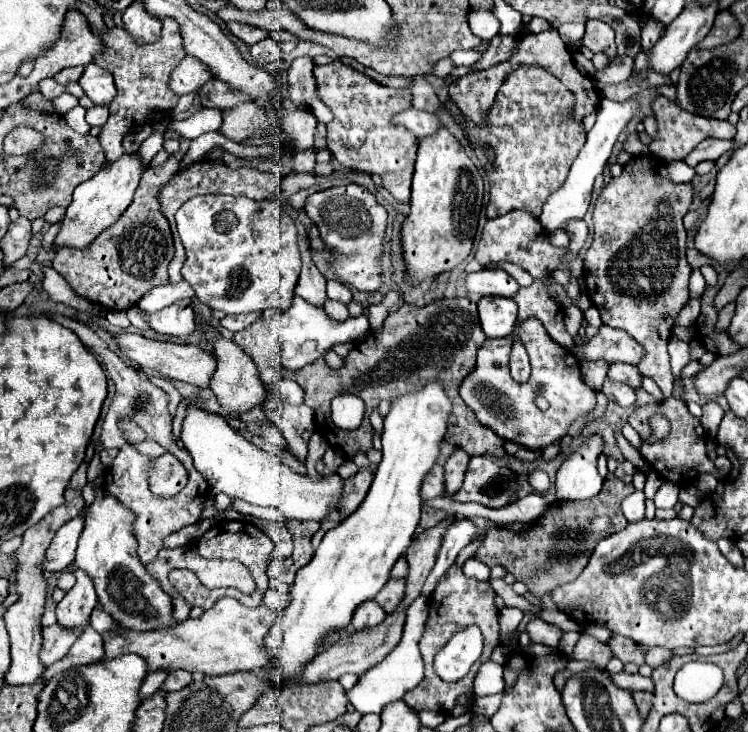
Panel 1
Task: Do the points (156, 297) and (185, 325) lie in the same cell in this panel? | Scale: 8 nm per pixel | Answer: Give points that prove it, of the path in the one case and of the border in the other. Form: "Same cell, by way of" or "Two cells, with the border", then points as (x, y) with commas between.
Two cells, with the border (144, 311), (159, 311), (179, 300), (185, 298), (192, 299)

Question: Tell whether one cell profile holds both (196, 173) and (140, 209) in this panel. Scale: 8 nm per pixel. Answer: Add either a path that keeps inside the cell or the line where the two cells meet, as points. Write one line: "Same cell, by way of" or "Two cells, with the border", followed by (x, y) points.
Two cells, with the border (171, 230), (169, 221), (161, 212), (158, 195), (161, 188), (169, 180), (172, 180), (173, 176), (176, 176), (177, 172), (181, 169)

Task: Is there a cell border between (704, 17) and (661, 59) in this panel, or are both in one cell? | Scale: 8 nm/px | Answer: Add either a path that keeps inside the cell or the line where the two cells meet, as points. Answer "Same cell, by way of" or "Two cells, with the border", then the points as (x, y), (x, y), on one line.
Same cell, by way of (689, 36), (678, 47)

